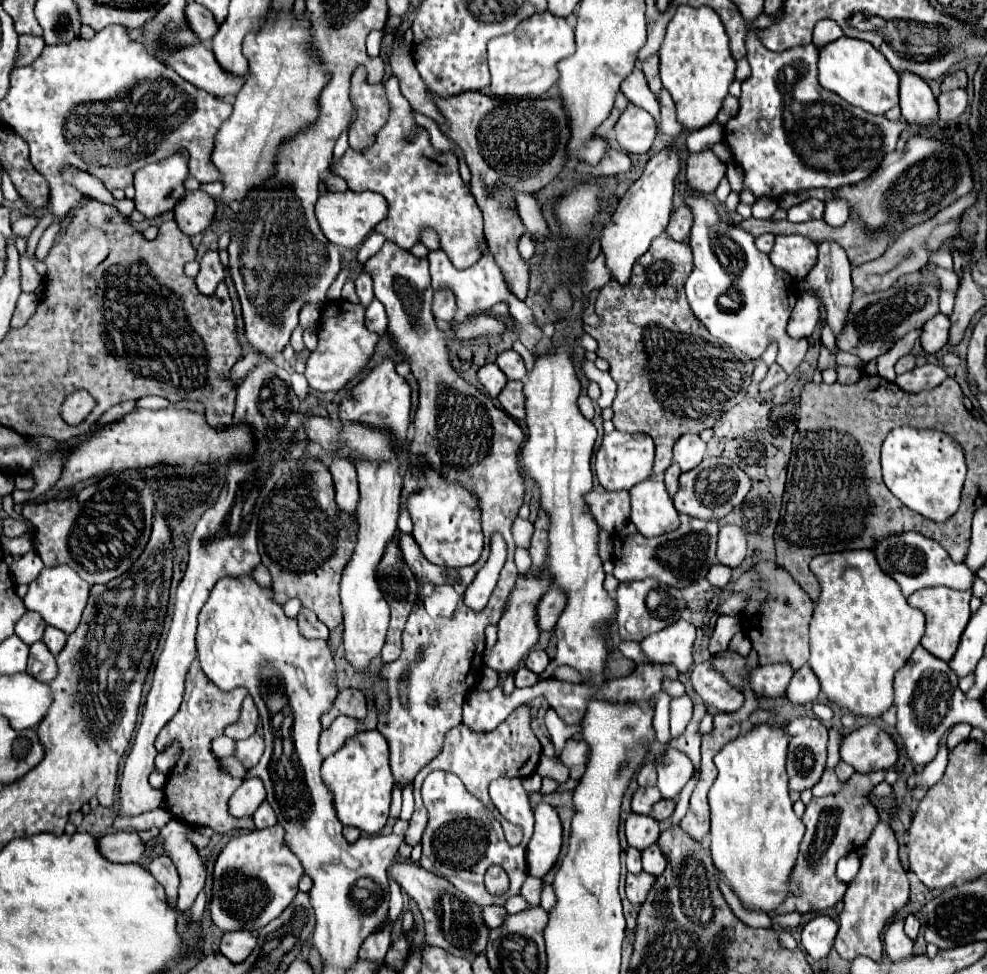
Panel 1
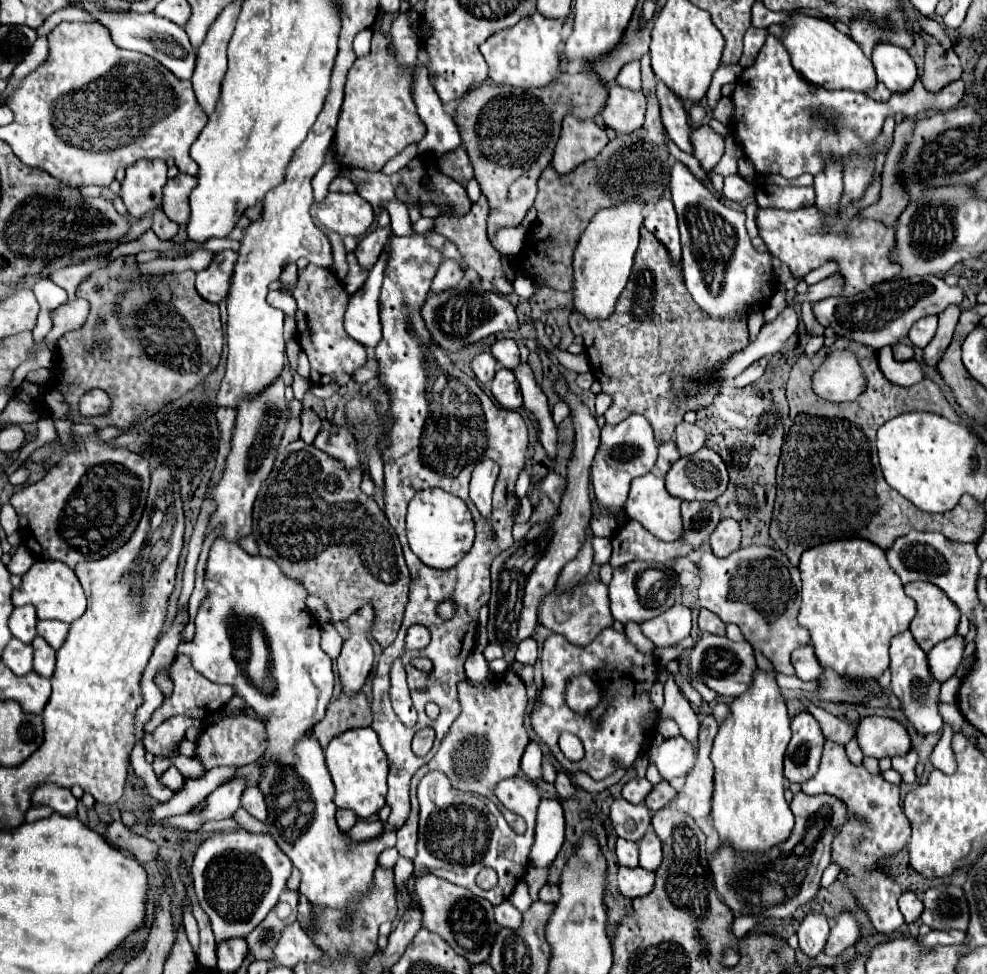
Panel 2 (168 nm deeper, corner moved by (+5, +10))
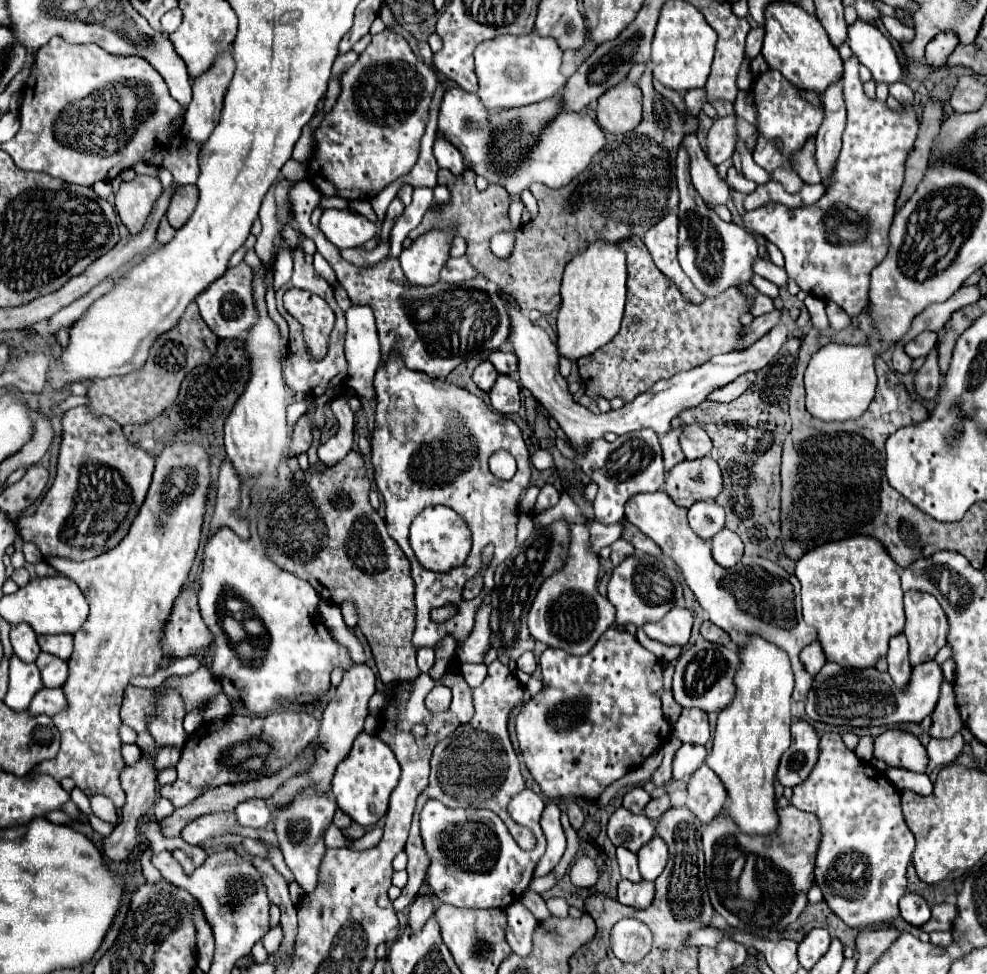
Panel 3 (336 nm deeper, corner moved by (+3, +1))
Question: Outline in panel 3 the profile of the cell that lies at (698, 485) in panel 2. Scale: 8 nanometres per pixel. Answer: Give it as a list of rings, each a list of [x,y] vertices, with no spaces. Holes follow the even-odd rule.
[[[706,455],[702,459],[694,459],[694,461],[682,461],[678,463],[674,469],[668,471],[666,475],[666,493],[672,497],[672,501],[680,507],[690,507],[696,501],[712,501],[716,499],[716,495],[722,491],[722,475],[720,475],[720,467],[718,463]]]

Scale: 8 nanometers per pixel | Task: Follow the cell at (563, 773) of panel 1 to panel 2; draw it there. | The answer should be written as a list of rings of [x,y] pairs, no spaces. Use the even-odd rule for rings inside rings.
[[[564,770],[558,772],[554,786],[556,786],[556,790],[558,790],[558,794],[560,794],[562,798],[570,798],[570,796],[574,796],[574,784],[570,782],[570,776],[568,776]]]

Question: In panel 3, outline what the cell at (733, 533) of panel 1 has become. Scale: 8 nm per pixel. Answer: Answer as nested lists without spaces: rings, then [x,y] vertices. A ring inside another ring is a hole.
[[[722,529],[712,537],[712,557],[722,567],[734,567],[744,553],[744,545],[734,531]]]

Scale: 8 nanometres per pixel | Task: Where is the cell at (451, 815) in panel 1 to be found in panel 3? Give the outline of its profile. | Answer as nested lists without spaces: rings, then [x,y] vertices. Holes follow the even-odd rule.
[[[524,789],[518,797],[528,797],[528,807],[536,807],[536,847],[524,851],[514,843],[506,825],[496,813],[486,809],[446,809],[440,801],[428,801],[420,813],[420,829],[426,851],[430,855],[428,885],[432,893],[454,907],[468,909],[490,909],[490,907],[508,907],[512,901],[518,901],[532,881],[532,873],[546,849],[546,837],[540,829],[540,815],[544,801],[536,793]],[[440,813],[442,821],[440,821]],[[448,813],[448,815],[446,815]]]

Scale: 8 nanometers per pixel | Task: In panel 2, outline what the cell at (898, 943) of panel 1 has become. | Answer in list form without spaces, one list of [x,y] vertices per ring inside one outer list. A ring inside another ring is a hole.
[[[826,740],[820,768],[814,774],[812,780],[802,784],[802,790],[806,794],[834,794],[840,800],[848,804],[848,810],[854,812],[856,820],[850,820],[850,824],[844,824],[840,836],[834,840],[832,860],[838,862],[844,870],[848,868],[848,880],[846,886],[852,890],[852,894],[858,896],[860,904],[866,908],[874,928],[880,934],[892,934],[898,928],[902,928],[904,918],[898,910],[898,898],[902,894],[900,886],[886,878],[882,872],[876,870],[876,862],[884,856],[896,854],[910,836],[910,822],[902,812],[900,802],[900,788],[886,782],[882,776],[870,774],[864,766],[854,766],[846,758],[844,746]]]

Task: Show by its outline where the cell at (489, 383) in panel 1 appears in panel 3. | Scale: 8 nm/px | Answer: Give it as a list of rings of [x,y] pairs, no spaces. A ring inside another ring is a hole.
[[[482,361],[482,363],[474,369],[474,375],[472,375],[474,383],[476,383],[482,391],[490,391],[492,385],[494,385],[494,381],[496,381],[496,377],[498,377],[498,371],[494,369],[494,365],[490,365],[490,361]]]

